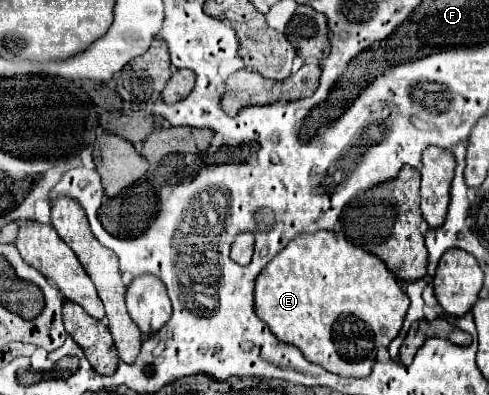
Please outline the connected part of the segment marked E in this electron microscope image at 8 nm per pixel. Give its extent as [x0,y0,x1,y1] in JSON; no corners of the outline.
[254,231,410,377]

